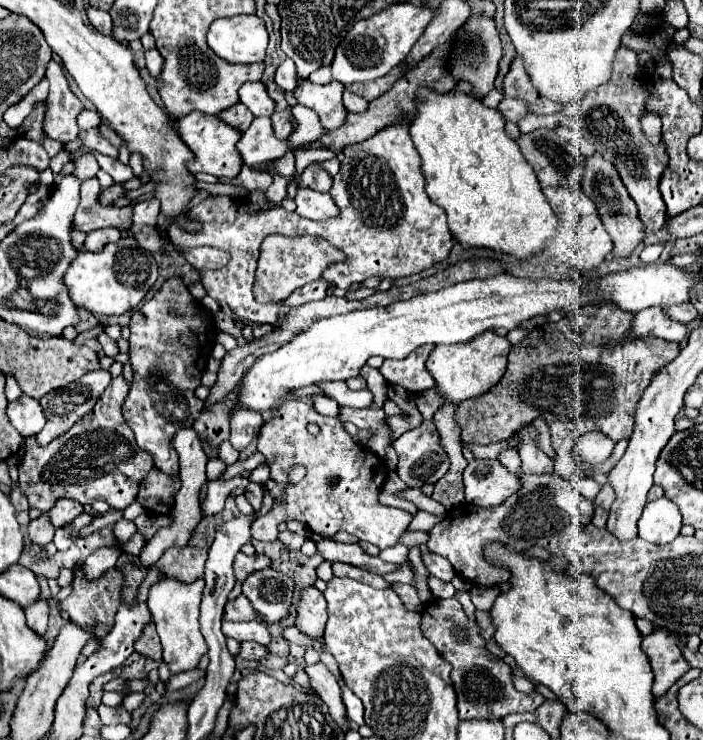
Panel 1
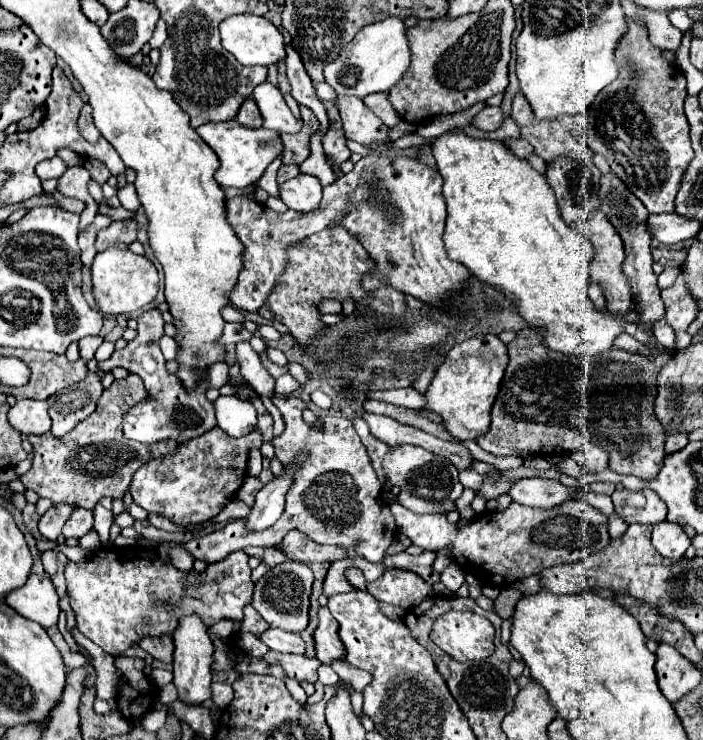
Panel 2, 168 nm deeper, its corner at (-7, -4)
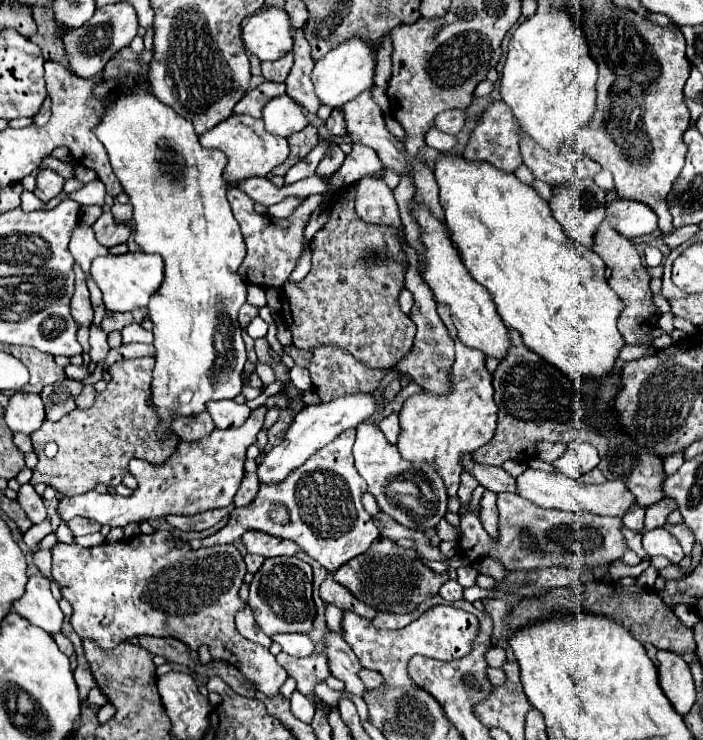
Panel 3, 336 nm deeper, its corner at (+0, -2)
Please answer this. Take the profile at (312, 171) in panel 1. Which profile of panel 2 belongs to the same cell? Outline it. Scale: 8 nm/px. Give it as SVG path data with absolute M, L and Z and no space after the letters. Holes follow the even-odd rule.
M322 100L322 103L326 112L328 112L328 118L330 118L330 128L328 128L328 132L324 134L324 140L322 140L324 154L326 154L330 164L340 166L344 160L350 158L350 150L344 144L344 132L340 132L340 116L338 116L334 104L326 100Z

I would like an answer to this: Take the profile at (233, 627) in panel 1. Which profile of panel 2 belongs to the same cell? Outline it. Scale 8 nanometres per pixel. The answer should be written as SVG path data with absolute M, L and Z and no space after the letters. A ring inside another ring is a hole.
M268 628L258 638L276 652L290 652L290 654L304 654L304 642L300 640L298 634L288 634L278 628Z

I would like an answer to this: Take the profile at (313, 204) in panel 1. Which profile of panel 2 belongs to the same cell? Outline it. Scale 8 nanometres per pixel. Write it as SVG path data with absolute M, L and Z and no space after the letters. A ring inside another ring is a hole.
M298 174L286 184L280 184L280 198L296 212L312 212L320 206L322 184L312 174Z

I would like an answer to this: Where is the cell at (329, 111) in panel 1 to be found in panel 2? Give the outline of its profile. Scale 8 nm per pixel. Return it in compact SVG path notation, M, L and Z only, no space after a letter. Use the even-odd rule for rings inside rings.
M336 96L334 106L340 112L344 136L348 140L354 140L358 144L370 144L370 142L386 142L388 128L382 124L380 118L376 118L360 98L356 96Z

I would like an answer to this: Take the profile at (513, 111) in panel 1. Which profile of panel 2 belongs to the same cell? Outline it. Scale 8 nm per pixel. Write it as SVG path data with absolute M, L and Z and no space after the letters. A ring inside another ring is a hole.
M486 106L482 112L476 114L476 118L474 118L472 124L474 124L476 128L480 128L480 130L490 132L490 130L500 128L502 122L504 122L504 112L502 112L502 108L500 108L500 106L498 106L498 108Z

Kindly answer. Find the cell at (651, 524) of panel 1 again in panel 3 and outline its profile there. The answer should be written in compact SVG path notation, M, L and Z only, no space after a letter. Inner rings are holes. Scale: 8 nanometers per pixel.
M655 528L643 534L643 548L649 556L665 556L669 558L673 564L679 564L685 558L685 552L681 548L681 544L677 542L677 538L667 532L665 528Z

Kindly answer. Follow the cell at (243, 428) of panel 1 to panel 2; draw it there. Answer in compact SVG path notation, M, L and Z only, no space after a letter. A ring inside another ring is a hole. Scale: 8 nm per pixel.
M220 396L216 402L218 426L234 438L242 438L256 428L256 408L252 402L240 400L236 396Z

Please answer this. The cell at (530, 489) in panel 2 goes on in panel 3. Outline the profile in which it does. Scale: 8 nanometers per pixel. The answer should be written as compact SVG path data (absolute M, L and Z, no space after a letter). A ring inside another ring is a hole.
M527 468L521 476L517 476L517 490L519 496L535 502L541 508L557 508L567 512L591 512L599 516L617 516L623 518L631 506L637 504L635 496L629 492L625 482L621 480L607 480L603 484L585 484L573 478L565 478L565 474L543 472L535 468Z

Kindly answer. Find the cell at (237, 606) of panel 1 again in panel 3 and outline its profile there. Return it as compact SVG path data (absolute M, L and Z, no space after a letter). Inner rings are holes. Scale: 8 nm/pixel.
M245 606L245 608L235 616L235 622L237 622L237 630L239 630L239 634L245 636L247 640L257 642L257 644L261 644L261 646L265 646L265 648L271 646L271 638L269 638L267 634L263 634L263 630L255 624L249 606Z

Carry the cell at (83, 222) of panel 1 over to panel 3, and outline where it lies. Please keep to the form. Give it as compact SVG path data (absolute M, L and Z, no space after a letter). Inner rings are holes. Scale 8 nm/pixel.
M77 264L73 270L75 270L75 294L71 298L71 316L79 326L91 326L93 324L93 306L91 306L85 274Z

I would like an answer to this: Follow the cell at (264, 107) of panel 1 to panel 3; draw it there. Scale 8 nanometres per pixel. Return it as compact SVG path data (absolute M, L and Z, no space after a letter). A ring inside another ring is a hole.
M287 94L271 98L265 104L263 122L267 132L279 134L285 138L289 138L295 132L301 132L309 124L303 108L297 102L293 102Z

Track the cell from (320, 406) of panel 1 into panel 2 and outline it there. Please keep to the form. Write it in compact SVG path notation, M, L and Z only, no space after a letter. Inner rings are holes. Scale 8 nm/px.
M352 418L352 424L362 444L368 450L368 456L372 460L372 466L376 468L376 474L380 476L380 482L388 488L400 486L398 502L404 508L412 512L448 512L454 508L454 500L462 494L464 488L458 480L458 468L450 460L412 444L404 444L400 448L388 448L368 432L368 426L364 424L362 418Z

